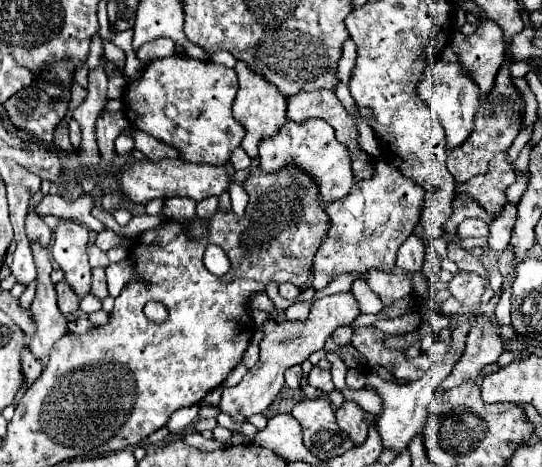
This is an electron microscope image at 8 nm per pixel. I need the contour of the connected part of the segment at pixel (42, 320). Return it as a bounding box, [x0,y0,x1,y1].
[28,245,68,363]

